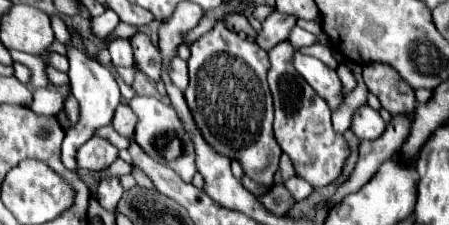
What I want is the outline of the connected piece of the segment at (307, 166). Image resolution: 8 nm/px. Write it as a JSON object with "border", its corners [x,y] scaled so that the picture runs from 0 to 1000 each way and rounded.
{"border":[[[633,182],[601,218],[597,244],[597,378],[610,440],[610,609],[624,662],[646,698],[664,787],[686,804],[695,831],[726,831],[757,787],[766,724],[780,698],[780,653],[771,618],[739,573],[739,493],[731,458],[722,458],[722,440],[713,440],[713,422],[704,422],[704,404],[650,298],[655,209]]]}

